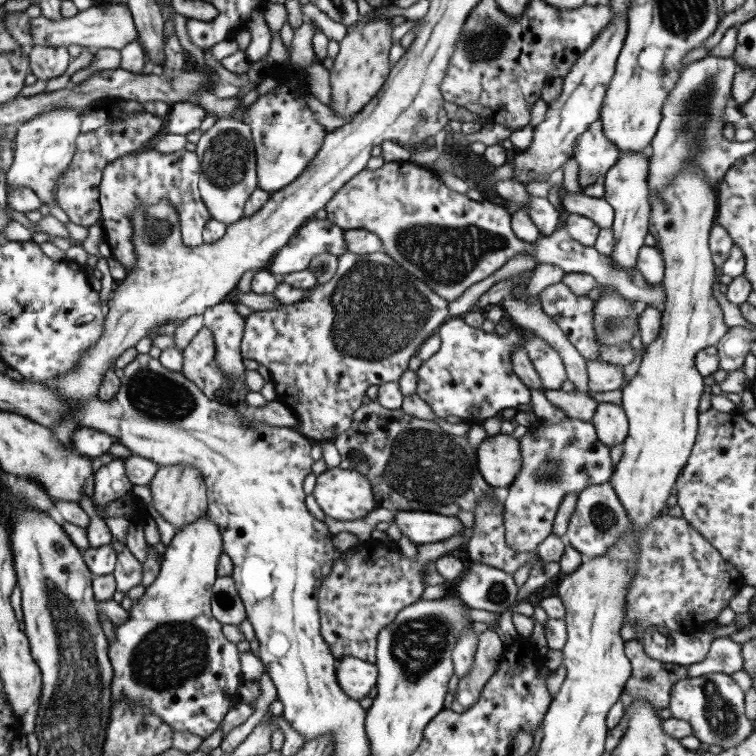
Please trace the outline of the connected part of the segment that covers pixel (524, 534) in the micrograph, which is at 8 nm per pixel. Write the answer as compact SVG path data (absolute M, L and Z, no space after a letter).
M569 419L557 425L536 425L518 440L520 473L503 492L503 524L506 545L516 552L537 550L551 533L555 514L566 494L579 493L587 486L609 481L615 466L610 449L598 439L590 422Z

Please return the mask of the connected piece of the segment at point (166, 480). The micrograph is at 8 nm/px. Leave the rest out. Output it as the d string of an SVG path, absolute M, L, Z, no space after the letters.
M192 466L160 467L148 487L152 492L154 508L174 526L176 532L207 514L207 486L204 477L200 476L200 470Z

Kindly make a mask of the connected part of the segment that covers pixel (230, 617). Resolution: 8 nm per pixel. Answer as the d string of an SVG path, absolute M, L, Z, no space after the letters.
M231 576L217 577L212 585L211 611L222 624L236 624L247 619L245 606Z

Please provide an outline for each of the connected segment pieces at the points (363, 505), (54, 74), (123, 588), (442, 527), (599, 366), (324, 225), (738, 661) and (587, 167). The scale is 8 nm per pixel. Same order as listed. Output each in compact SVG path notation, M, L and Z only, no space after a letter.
M327 469L317 476L313 495L324 514L336 521L354 521L377 508L370 481L356 470Z
M33 46L28 51L31 72L38 79L51 79L64 76L72 62L67 48L50 48L50 46Z
M112 540L118 558L113 575L115 576L116 590L118 592L130 592L132 587L141 583L143 575L143 564L130 553L126 545L120 545Z
M397 511L393 519L402 535L418 546L465 535L466 528L458 517L431 512Z
M586 360L588 392L610 392L624 388L624 367L604 361Z
M312 218L306 221L296 234L275 254L266 270L278 276L306 270L318 254L334 256L348 250L345 231L330 220Z
M726 636L715 638L708 649L706 658L702 662L690 664L686 668L688 668L690 678L698 678L698 676L712 672L731 676L736 671L743 671L741 644L727 639Z
M602 121L593 122L578 138L575 146L574 158L578 163L578 184L584 190L597 181L602 181L605 174L620 158L621 153L615 148L614 143L605 137Z

